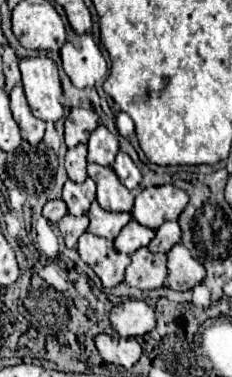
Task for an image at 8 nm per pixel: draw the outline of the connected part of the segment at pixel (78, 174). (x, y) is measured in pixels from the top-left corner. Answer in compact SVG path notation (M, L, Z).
M80 143L78 147L74 149L68 149L66 153L66 171L68 171L68 177L74 181L74 183L84 183L86 181L86 145Z

